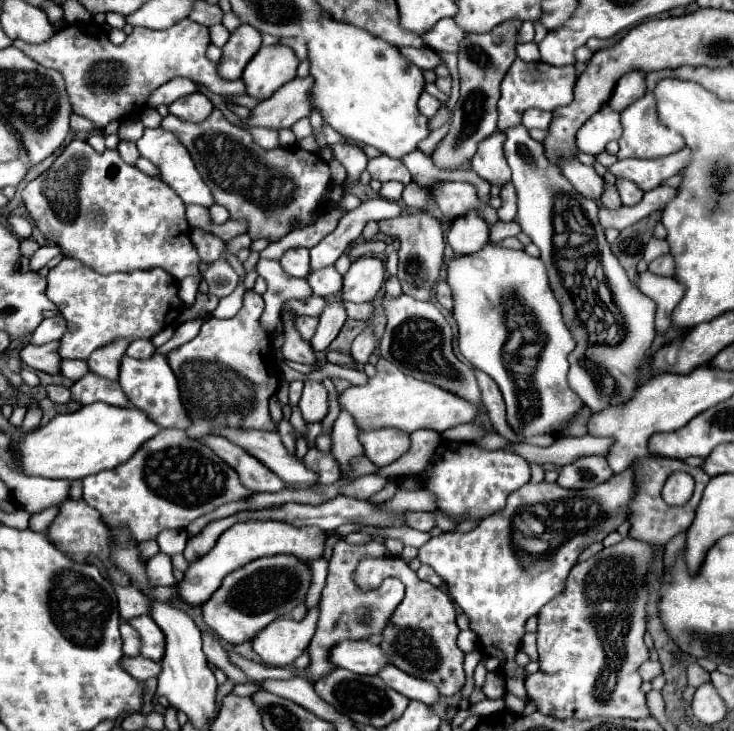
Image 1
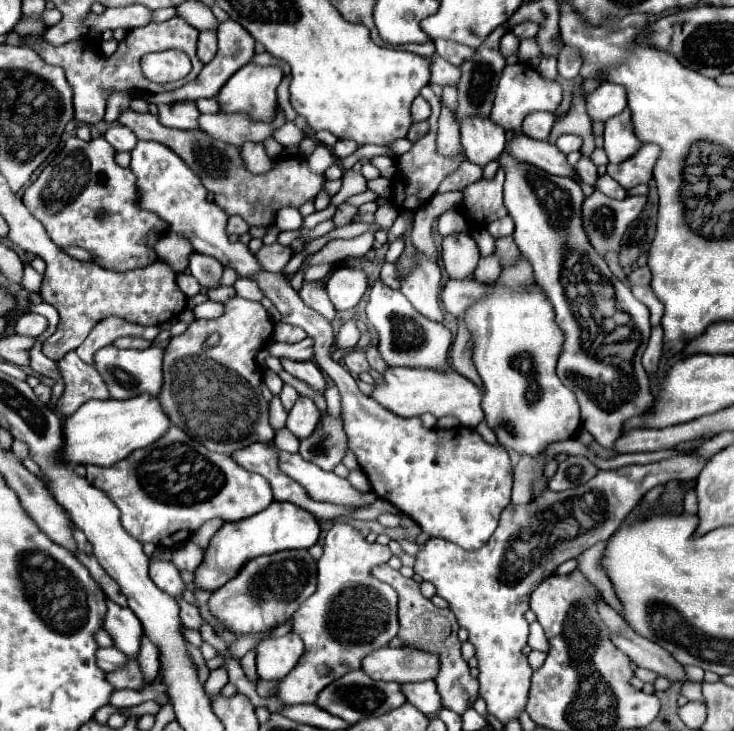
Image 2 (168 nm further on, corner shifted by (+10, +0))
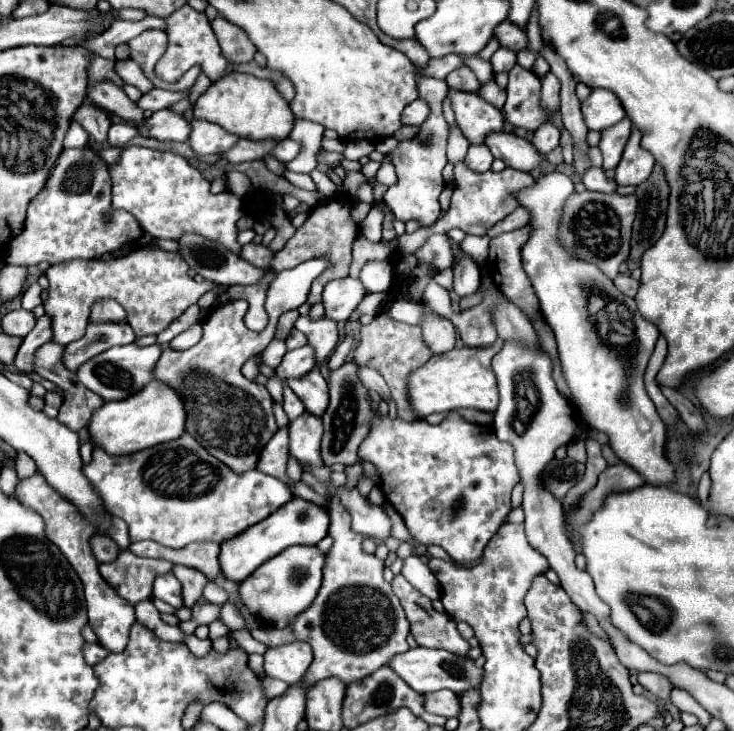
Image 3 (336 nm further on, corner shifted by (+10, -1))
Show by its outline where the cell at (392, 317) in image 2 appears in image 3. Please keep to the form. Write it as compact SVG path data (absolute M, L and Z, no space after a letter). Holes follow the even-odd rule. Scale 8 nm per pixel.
M369 261L361 269L359 279L367 291L387 293L387 281L393 281L393 265L389 261Z

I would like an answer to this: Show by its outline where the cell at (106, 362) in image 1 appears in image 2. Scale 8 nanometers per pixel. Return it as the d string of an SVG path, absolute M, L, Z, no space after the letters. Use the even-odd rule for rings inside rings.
M105 318L105 322L99 322L75 352L85 364L93 364L95 352L101 350L103 346L113 344L121 336L137 336L137 338L145 338L153 342L159 332L161 332L159 326L145 328L139 324L129 324L121 318Z

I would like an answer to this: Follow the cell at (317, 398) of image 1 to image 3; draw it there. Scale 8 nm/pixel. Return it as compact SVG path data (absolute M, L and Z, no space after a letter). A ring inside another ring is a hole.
M303 413L291 425L289 437L289 455L293 455L301 467L321 467L321 437L323 437L323 423L311 413Z

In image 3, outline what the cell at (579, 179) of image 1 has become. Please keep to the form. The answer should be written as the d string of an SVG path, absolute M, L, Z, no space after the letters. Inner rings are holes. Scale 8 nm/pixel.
M491 131L485 137L485 145L491 149L493 157L501 159L513 169L533 171L543 161L543 157L537 155L537 149L527 139L521 139L511 131Z

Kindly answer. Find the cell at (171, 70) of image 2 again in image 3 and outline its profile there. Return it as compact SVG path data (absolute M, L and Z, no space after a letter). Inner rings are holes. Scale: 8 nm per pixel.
M183 5L179 7L177 11L173 11L167 19L165 19L165 33L167 33L167 41L169 41L169 47L165 51L165 55L161 57L161 61L157 63L157 75L161 75L161 79L165 81L177 81L185 71L189 71L193 65L199 65L203 69L203 73L211 79L211 81L219 81L223 75L227 75L229 71L239 71L239 73L249 73L249 75L255 75L259 79L269 79L273 81L273 85L277 87L277 91L283 95L285 101L291 101L295 97L295 91L293 91L293 85L283 79L281 73L277 71L269 71L267 67L259 67L255 61L251 63L239 63L239 65L233 65L229 63L229 59L221 53L221 47L215 39L215 33L211 29L211 23L207 19L205 13L199 13L195 9L191 9L189 5Z

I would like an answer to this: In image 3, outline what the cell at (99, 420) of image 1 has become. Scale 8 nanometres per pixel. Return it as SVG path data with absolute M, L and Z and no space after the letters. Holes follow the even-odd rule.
M153 379L147 387L127 399L103 403L89 421L89 433L93 443L103 447L109 455L131 455L141 449L179 439L185 433L185 421L187 413L181 395L167 383Z

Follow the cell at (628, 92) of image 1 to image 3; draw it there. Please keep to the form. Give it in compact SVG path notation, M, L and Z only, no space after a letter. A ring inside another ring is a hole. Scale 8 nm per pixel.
M593 89L591 95L581 103L585 123L593 131L603 131L617 125L625 117L625 109L619 99L607 89Z

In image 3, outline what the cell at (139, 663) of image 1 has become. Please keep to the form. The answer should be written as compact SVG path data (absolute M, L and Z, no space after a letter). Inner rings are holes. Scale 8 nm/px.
M85 643L83 645L83 655L85 655L85 661L89 665L97 665L101 659L105 659L109 653L105 649L101 649L97 643Z

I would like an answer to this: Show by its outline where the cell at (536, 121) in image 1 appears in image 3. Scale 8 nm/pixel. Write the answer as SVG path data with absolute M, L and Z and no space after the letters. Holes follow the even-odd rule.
M543 123L533 137L533 145L541 155L547 155L549 151L557 149L559 145L559 129L553 123Z

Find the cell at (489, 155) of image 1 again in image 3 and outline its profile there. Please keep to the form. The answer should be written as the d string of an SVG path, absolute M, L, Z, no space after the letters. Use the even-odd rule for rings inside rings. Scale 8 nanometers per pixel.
M453 89L449 91L449 101L457 125L469 143L483 143L489 131L503 131L501 111L489 105L481 95Z

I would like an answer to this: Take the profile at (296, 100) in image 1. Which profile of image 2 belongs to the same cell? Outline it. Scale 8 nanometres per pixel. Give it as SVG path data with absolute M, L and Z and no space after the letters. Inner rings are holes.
M277 108L275 118L269 122L255 122L247 112L235 112L235 114L219 112L219 114L199 116L201 130L205 130L213 138L221 138L223 142L233 142L235 146L241 146L247 140L263 142L283 124L285 124L285 114L281 108Z

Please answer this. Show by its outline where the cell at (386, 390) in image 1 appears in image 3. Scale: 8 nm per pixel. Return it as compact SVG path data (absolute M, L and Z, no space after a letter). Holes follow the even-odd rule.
M501 343L489 347L459 347L443 355L435 355L409 375L409 403L417 415L427 417L429 413L447 413L453 409L473 407L479 411L493 413L499 405L497 379L491 371L491 359L501 351Z

